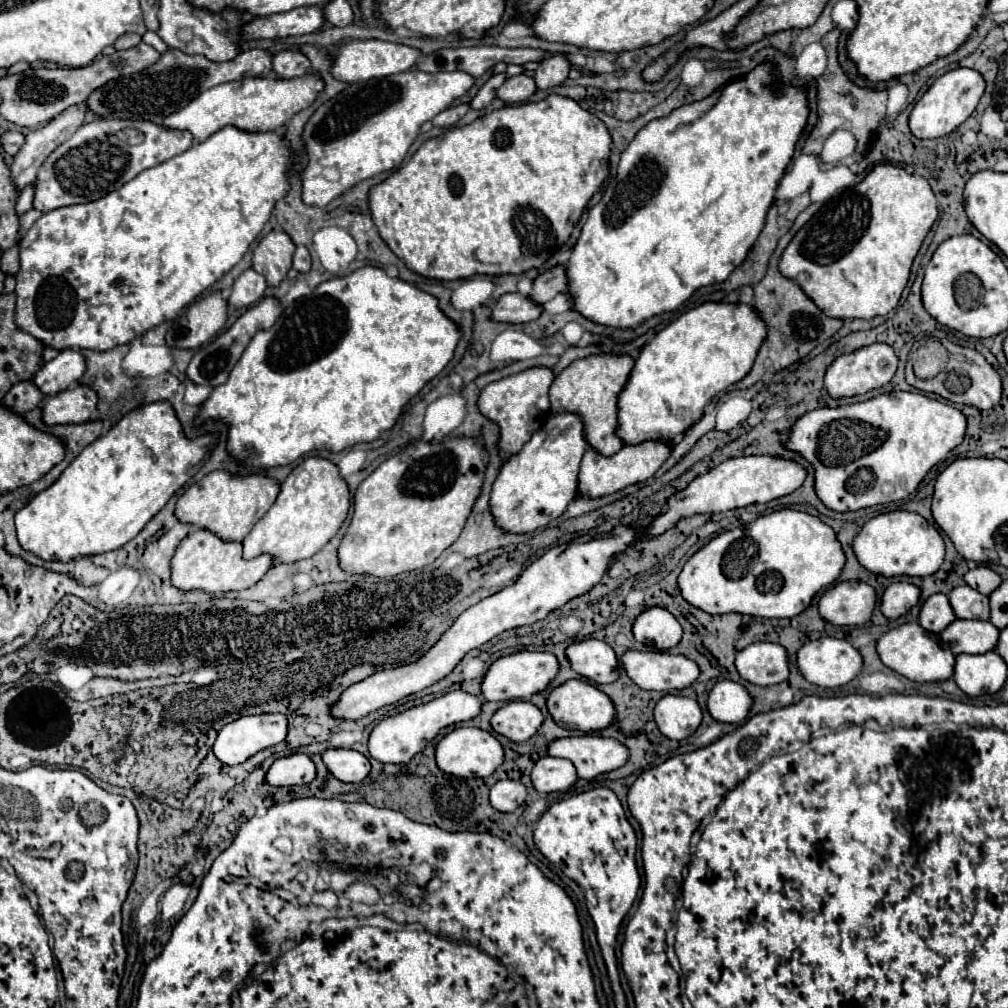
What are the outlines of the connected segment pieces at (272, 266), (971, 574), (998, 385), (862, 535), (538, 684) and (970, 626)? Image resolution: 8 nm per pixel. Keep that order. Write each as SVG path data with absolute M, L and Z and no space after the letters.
M270 231L254 249L252 269L262 273L268 285L278 285L292 267L296 245L284 231Z
M982 565L970 569L970 571L964 575L964 581L966 581L966 585L970 585L970 587L976 589L976 591L980 591L982 595L990 595L990 593L1002 583L1002 579L1000 579L998 573L994 573L994 571L988 569L988 567L982 567Z
M942 339L944 347L950 351L950 361L946 365L946 369L934 377L934 379L918 379L914 377L914 371L912 371L912 365L910 361L906 363L906 381L920 389L920 391L926 391L926 393L936 393L952 403L964 403L964 405L974 405L978 409L992 409L1000 403L1000 397L1002 397L1002 381L1000 381L1000 375L994 371L994 367L974 349L968 349L968 347L960 347L960 345L954 345L953 342L948 339Z
M890 511L870 519L854 539L854 553L862 567L884 577L928 577L944 561L944 541L940 533L918 513Z
M518 651L512 655L504 655L504 657L496 659L490 665L490 669L486 671L482 685L480 685L482 697L486 701L516 701L516 699L528 701L534 693L546 689L546 685L556 675L556 671L558 671L558 661L552 653Z
M956 619L940 633L944 643L950 643L954 655L960 653L986 653L992 651L998 643L1000 629L990 621L964 621Z

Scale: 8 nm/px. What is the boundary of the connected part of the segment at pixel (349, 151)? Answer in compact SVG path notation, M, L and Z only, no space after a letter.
M404 71L396 75L388 75L382 79L368 79L348 85L342 93L338 93L334 99L320 105L310 121L304 127L304 143L310 157L308 167L300 173L302 177L302 201L308 205L326 207L334 197L348 191L352 185L360 183L362 179L368 179L372 175L378 175L382 171L396 169L414 139L420 133L420 125L424 121L430 121L434 115L444 111L452 105L458 97L462 97L474 83L472 75L466 75L464 71L452 71L452 73L422 73L422 71Z

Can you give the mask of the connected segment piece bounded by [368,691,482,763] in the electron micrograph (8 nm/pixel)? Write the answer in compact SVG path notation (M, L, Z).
M450 691L442 697L432 699L430 703L422 703L394 717L386 717L370 733L368 739L370 755L380 763L408 763L416 753L420 753L426 747L428 741L436 737L440 729L476 717L480 713L480 705L482 705L480 699L466 691Z

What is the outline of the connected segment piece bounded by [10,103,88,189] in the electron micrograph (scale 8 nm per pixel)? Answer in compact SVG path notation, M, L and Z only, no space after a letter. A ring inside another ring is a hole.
M86 103L68 107L66 111L62 111L62 115L56 115L44 127L34 129L26 135L24 147L18 151L18 155L10 165L14 183L20 189L36 179L36 173L44 163L44 159L84 123L86 113L88 113Z

